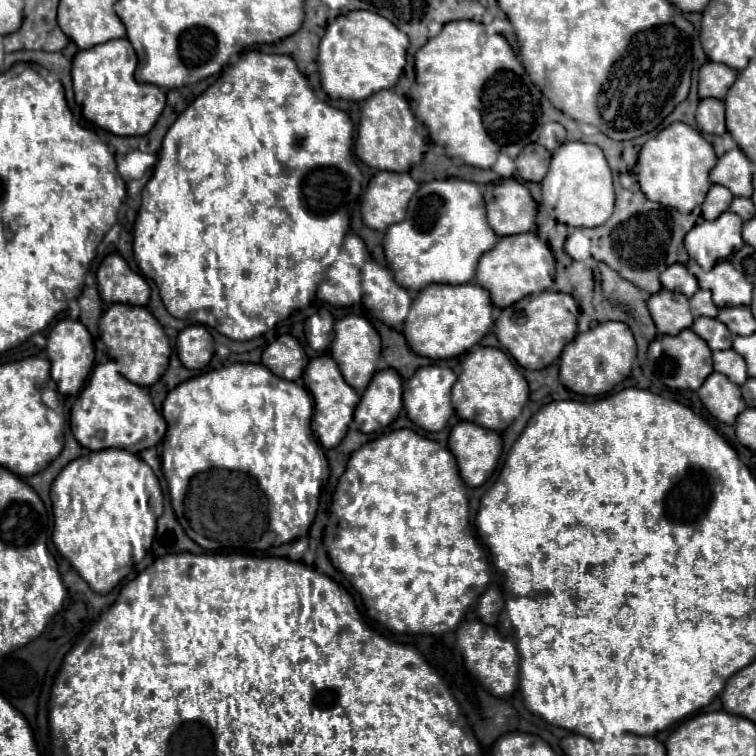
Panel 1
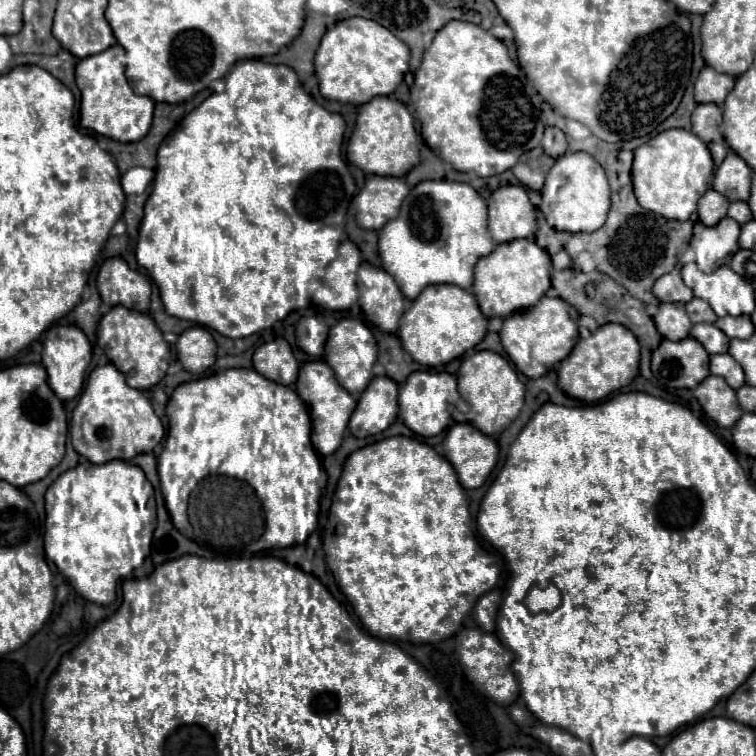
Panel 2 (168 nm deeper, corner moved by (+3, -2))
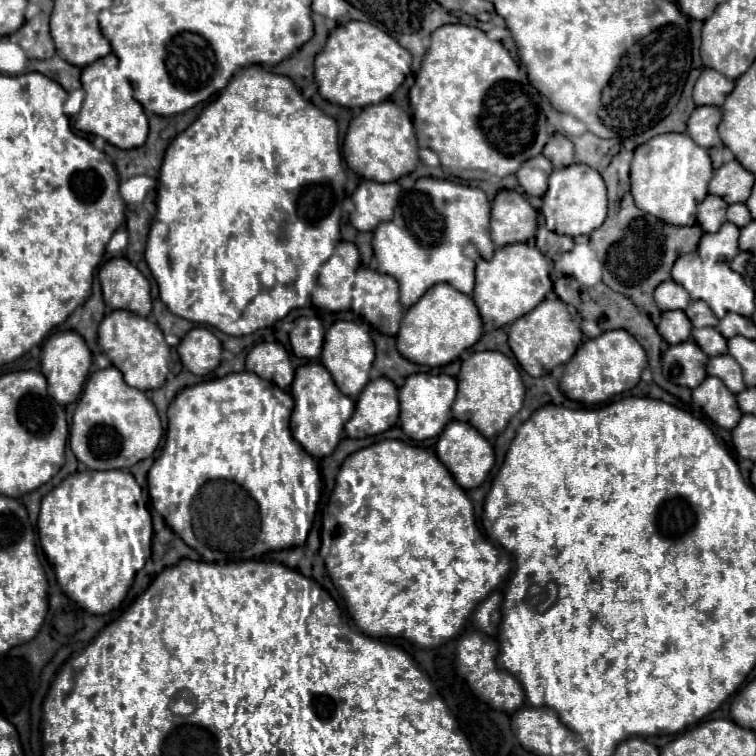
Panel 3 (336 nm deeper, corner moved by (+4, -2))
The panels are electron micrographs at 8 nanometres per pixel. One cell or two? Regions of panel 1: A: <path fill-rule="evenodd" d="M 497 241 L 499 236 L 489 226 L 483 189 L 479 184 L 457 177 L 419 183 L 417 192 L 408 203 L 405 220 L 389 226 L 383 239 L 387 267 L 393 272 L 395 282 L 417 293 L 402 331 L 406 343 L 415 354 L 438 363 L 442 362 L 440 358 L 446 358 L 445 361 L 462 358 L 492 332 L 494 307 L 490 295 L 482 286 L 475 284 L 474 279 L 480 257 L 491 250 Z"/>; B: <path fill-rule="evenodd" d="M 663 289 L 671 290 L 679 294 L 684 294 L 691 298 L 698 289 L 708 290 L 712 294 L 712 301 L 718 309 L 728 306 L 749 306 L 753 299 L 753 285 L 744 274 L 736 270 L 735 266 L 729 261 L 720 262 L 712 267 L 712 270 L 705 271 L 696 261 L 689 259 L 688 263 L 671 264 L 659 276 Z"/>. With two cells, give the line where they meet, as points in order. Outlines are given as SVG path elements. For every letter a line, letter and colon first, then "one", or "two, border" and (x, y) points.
A: two, border (473, 282), (458, 284), (434, 282), (425, 285), (416, 292)
B: two, border (686, 265), (685, 268), (695, 278), (699, 288)

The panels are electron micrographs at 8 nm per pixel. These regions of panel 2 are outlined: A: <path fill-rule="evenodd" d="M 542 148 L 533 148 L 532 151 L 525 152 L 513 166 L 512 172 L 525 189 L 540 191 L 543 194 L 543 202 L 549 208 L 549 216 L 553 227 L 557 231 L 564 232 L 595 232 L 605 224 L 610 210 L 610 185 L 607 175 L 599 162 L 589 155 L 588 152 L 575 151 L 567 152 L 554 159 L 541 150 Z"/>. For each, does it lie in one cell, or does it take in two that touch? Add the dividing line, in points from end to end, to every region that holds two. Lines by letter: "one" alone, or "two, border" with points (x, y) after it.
A: two, border (556, 159), (545, 175), (541, 190)

